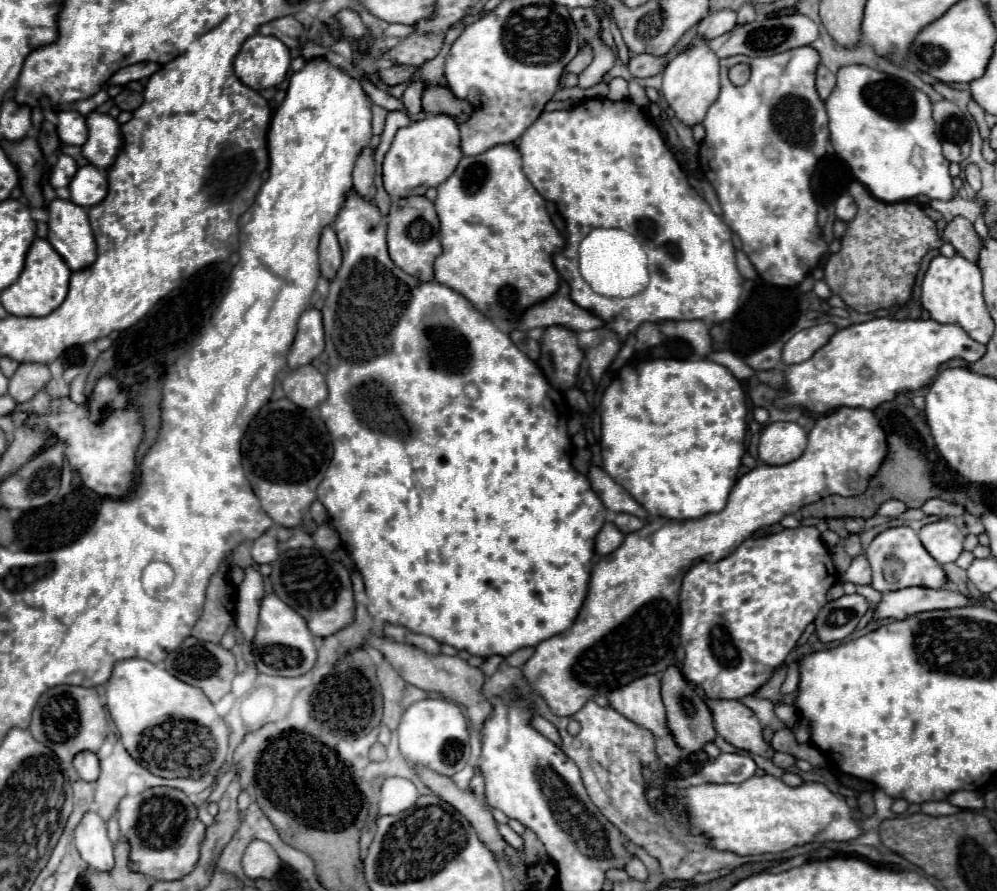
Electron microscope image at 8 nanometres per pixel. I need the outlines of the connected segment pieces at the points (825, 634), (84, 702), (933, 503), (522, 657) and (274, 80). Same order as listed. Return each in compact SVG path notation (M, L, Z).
M858 593L842 595L840 599L826 603L814 621L820 641L830 643L846 639L856 629L868 607L868 601Z
M58 685L46 691L38 699L38 705L32 713L30 733L40 743L46 743L46 747L50 747L64 763L70 763L74 755L80 751L98 753L108 733L106 713L98 691L94 687L86 689L86 687L70 687L70 685Z
M928 499L924 505L922 505L922 511L926 515L938 515L938 517L960 517L964 513L964 507L962 505L956 505L956 503L946 503L942 499Z
M524 647L524 649L518 649L516 653L512 653L512 655L508 655L506 657L506 663L508 665L514 665L514 667L522 667L528 659L530 659L530 655L534 653L534 649L532 647Z
M256 33L244 41L234 59L234 71L244 85L262 91L286 79L290 61L290 51L280 39Z

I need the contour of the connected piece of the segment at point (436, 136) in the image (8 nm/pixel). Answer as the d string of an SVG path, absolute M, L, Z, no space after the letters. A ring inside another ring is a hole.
M426 115L426 119L398 129L382 163L384 189L390 197L422 195L424 189L444 183L454 173L460 159L460 131L454 119L450 119L450 115Z

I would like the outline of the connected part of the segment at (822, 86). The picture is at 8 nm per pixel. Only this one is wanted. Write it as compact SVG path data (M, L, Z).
M820 65L816 71L816 89L818 89L820 97L826 101L828 95L834 91L834 87L836 87L836 75Z

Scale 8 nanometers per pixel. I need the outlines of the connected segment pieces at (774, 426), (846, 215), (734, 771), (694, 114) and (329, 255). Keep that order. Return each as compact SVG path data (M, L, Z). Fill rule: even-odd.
M776 421L766 425L760 435L758 457L766 465L786 465L806 449L806 433L798 423Z
M848 193L838 197L838 201L836 201L836 215L842 221L850 221L856 215L856 203L854 203L854 199Z
M722 753L710 759L700 769L700 775L708 783L742 783L756 773L756 763L752 757L742 753Z
M694 39L688 49L680 55L676 55L664 69L664 79L662 79L662 95L668 103L668 107L676 113L676 117L688 125L694 127L702 123L706 117L708 107L718 99L720 93L720 77L718 77L718 57L708 49L706 41Z
M324 227L320 235L318 251L320 251L320 273L326 279L332 279L342 263L342 251L340 251L340 245L332 227Z

